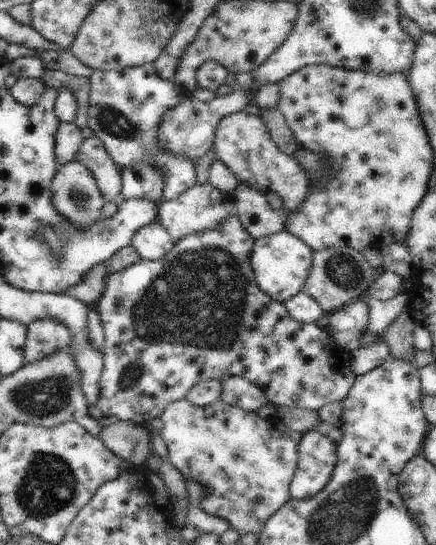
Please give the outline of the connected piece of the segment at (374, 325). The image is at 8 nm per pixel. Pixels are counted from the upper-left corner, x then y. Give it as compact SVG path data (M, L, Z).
M406 291L397 293L395 297L388 300L378 300L369 295L363 299L369 305L369 321L366 331L379 334L383 334L399 315L407 311L410 303L410 296Z

